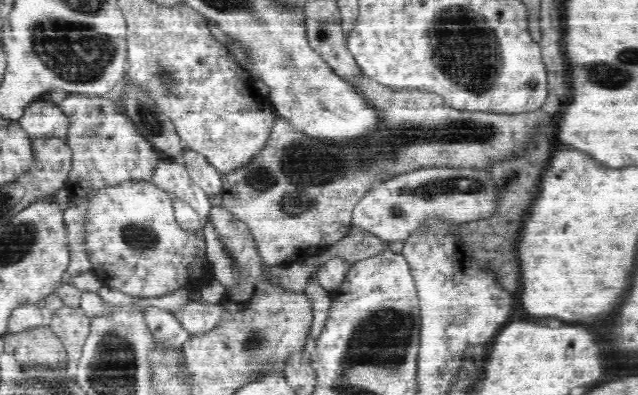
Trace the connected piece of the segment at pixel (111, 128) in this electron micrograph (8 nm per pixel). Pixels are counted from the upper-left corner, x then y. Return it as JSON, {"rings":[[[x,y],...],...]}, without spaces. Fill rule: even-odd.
{"rings":[[[69,92],[67,99],[59,106],[74,117],[71,138],[66,142],[72,149],[73,158],[73,169],[66,184],[71,202],[69,208],[62,212],[62,220],[69,253],[66,274],[75,277],[91,269],[91,264],[83,250],[83,214],[90,191],[93,188],[100,188],[126,179],[150,180],[159,158],[151,144],[139,135],[134,123],[125,114],[115,113],[112,110],[112,103],[108,96]],[[93,126],[99,126],[101,130],[99,137],[88,137],[87,132],[84,132],[87,129],[92,130]]]}

